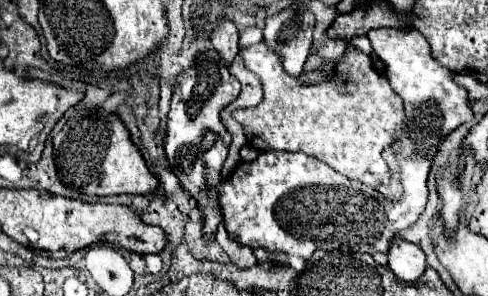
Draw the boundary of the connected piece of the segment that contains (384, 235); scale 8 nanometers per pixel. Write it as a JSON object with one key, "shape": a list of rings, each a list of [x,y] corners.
{"shape":[[[376,28],[368,32],[368,38],[372,42],[374,54],[384,62],[386,70],[390,70],[388,82],[392,90],[402,98],[404,112],[406,112],[406,128],[402,138],[398,140],[398,146],[404,154],[404,198],[402,202],[390,202],[384,196],[376,196],[374,190],[368,186],[360,186],[360,182],[352,182],[332,170],[326,162],[312,158],[302,152],[260,152],[254,162],[240,162],[230,178],[220,186],[220,202],[222,202],[222,214],[224,224],[228,230],[228,236],[236,240],[242,246],[248,248],[264,248],[266,252],[284,252],[288,256],[300,256],[308,260],[314,250],[336,250],[336,248],[350,248],[352,252],[366,252],[386,254],[390,248],[392,238],[396,238],[402,230],[410,228],[420,212],[426,206],[428,200],[428,188],[426,178],[430,170],[430,160],[436,154],[436,146],[442,142],[442,138],[458,128],[460,124],[472,120],[470,102],[466,96],[466,90],[458,86],[452,80],[452,72],[446,70],[442,64],[438,64],[432,54],[426,38],[412,28]]]}

